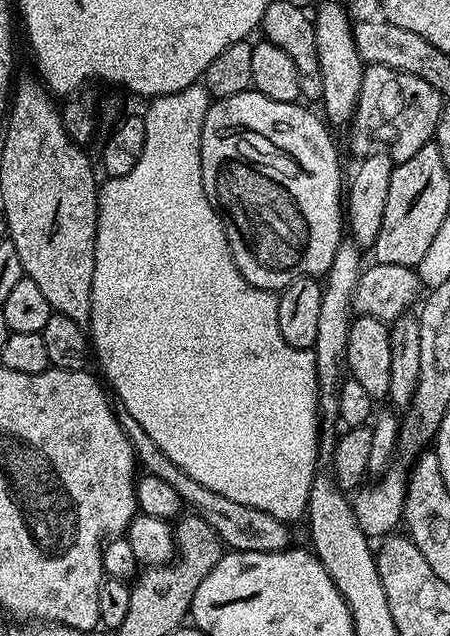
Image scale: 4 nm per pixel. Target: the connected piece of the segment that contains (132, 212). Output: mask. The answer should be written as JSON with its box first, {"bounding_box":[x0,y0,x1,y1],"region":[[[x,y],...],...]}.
{"bounding_box":[89,83,321,521],"region":[[[199,83],[189,85],[177,93],[158,95],[156,99],[150,100],[145,111],[149,128],[147,144],[140,153],[137,165],[123,177],[108,178],[98,188],[99,214],[96,221],[96,265],[93,268],[89,342],[94,358],[99,358],[98,370],[114,398],[123,399],[122,406],[130,410],[133,421],[139,422],[141,429],[145,429],[145,433],[153,437],[157,449],[161,449],[161,453],[165,453],[165,457],[169,457],[173,465],[185,469],[185,473],[189,473],[193,481],[205,485],[205,489],[213,489],[213,493],[221,493],[221,497],[229,497],[229,501],[253,505],[253,509],[261,509],[261,513],[269,513],[284,521],[302,520],[317,474],[315,462],[320,462],[321,459],[321,416],[315,352],[311,349],[297,349],[281,337],[281,325],[277,325],[279,301],[276,292],[249,285],[249,281],[241,277],[233,261],[229,241],[225,237],[223,219],[215,212],[213,205],[209,205],[209,197],[205,193],[201,177],[201,129],[205,125],[205,113],[211,108],[212,102],[207,88]]]}

